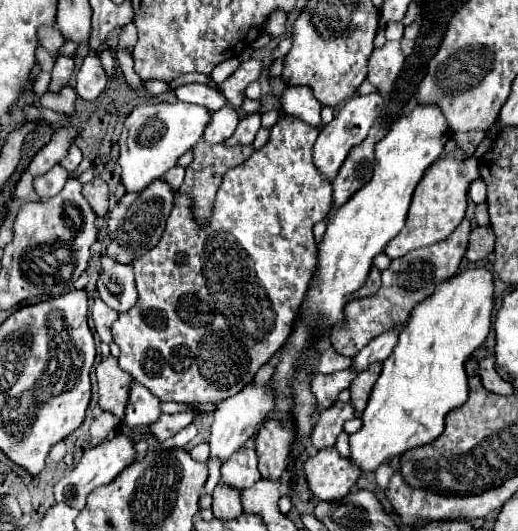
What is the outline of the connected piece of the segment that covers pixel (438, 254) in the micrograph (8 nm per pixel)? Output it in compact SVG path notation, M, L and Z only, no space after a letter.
M464 219L460 223L460 227L456 227L456 231L452 231L452 235L448 239L444 239L432 247L422 247L422 249L410 251L408 255L404 255L400 259L394 259L390 263L390 269L382 271L382 287L374 297L352 299L348 303L348 307L344 309L346 319L348 319L348 327L340 327L340 331L332 331L332 335L330 335L332 347L342 355L354 357L374 337L388 331L392 325L408 321L412 309L418 303L426 301L442 281L448 281L450 277L456 275L458 265L460 265L460 261L466 253L466 247L468 247L470 231L472 231L470 221Z

